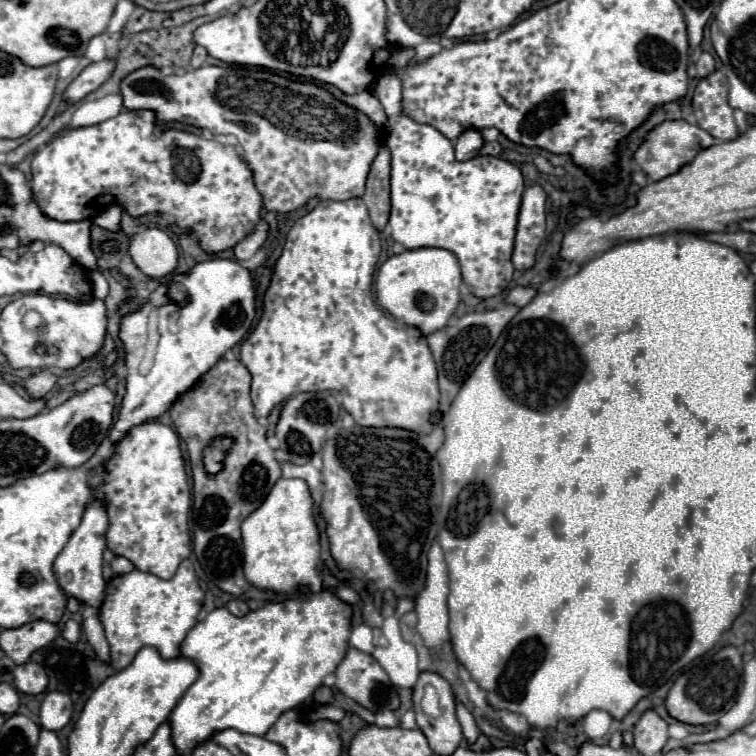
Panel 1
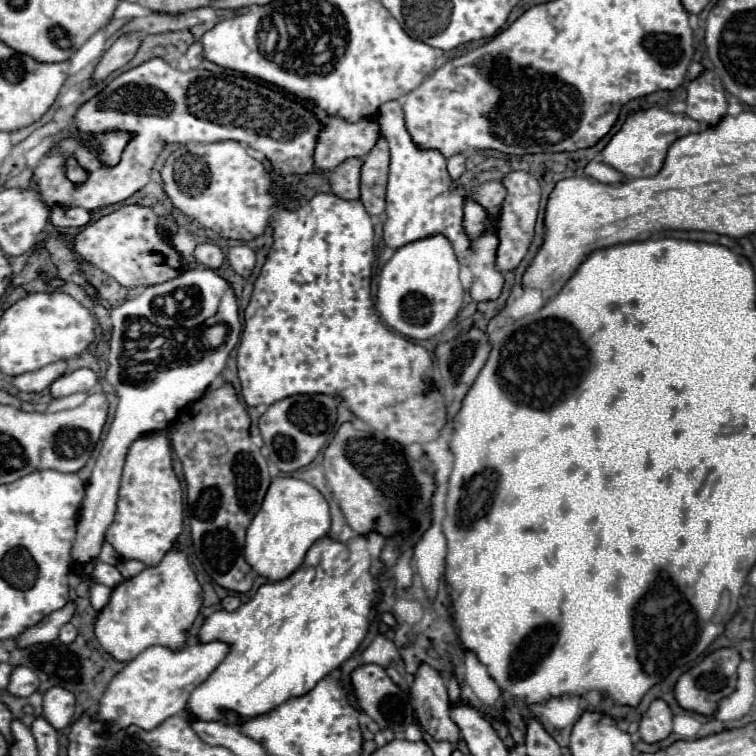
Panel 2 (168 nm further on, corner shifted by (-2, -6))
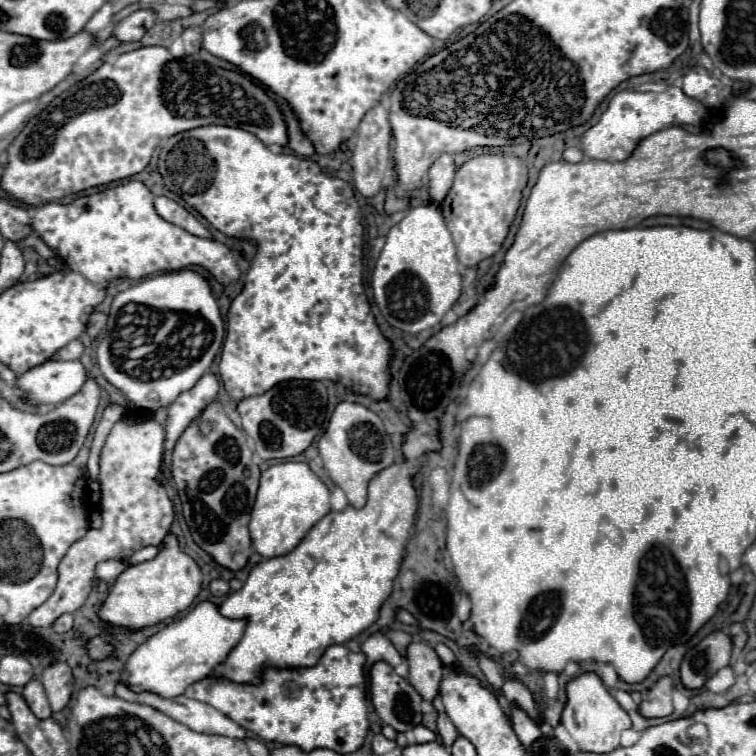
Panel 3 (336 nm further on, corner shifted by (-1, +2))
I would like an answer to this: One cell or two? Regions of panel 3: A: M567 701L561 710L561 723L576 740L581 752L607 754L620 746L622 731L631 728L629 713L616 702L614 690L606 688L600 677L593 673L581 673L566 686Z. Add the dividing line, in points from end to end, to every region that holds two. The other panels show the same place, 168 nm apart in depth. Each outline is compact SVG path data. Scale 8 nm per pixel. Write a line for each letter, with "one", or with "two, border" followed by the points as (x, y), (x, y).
A: one

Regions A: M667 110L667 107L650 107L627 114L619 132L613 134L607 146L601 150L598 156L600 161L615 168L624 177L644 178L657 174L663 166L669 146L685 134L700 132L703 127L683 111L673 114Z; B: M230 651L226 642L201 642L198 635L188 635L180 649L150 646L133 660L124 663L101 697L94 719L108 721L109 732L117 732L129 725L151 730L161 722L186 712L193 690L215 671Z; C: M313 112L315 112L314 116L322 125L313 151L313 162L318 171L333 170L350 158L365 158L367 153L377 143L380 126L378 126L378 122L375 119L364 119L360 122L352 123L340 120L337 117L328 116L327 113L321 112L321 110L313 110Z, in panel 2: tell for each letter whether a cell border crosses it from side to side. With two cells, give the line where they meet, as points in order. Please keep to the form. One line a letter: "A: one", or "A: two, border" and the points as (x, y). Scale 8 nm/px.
A: one
B: one
C: one

